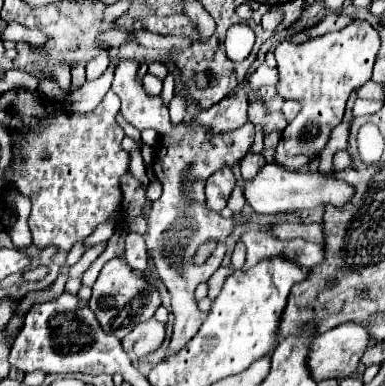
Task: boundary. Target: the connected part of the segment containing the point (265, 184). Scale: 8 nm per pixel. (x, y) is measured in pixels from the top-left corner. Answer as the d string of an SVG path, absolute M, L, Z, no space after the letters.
M267 163L255 175L255 179L245 185L245 199L257 213L281 213L281 211L301 211L313 209L317 205L333 205L343 207L353 199L353 187L335 177L335 173L321 173L321 171L291 171L281 169L277 163Z

